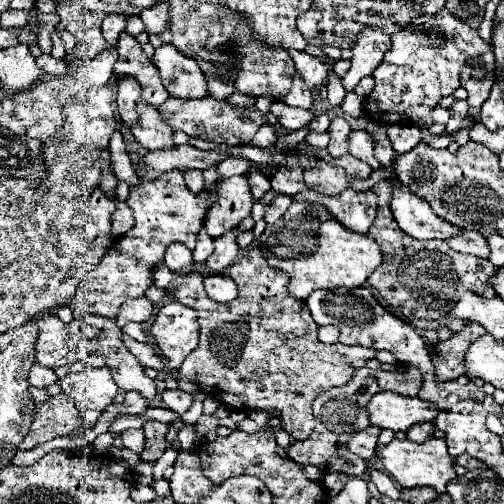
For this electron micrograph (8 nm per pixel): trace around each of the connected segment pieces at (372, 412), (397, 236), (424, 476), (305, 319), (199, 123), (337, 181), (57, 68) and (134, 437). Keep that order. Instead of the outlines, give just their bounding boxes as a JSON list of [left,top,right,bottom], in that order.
[[365,392,437,432],[369,182,495,330],[377,438,457,494],[171,248,375,440],[159,96,265,146],[305,160,347,196],[37,54,69,76],[121,430,145,454]]

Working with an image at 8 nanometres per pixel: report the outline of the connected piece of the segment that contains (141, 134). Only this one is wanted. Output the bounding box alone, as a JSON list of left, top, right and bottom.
[131,100,175,150]

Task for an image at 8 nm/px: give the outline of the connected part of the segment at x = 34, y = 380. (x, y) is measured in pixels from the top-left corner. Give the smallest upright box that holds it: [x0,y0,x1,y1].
[29,364,57,388]

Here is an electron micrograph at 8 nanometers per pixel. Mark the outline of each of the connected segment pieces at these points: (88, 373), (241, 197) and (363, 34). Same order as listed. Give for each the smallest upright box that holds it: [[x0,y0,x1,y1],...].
[[59,366,119,436],[205,174,253,238],[343,28,391,93]]

